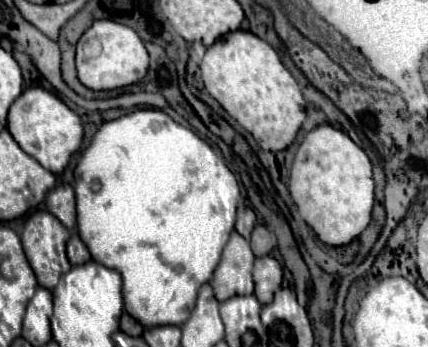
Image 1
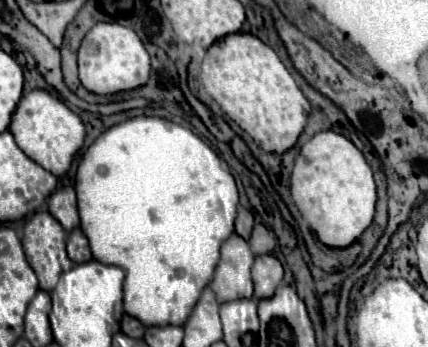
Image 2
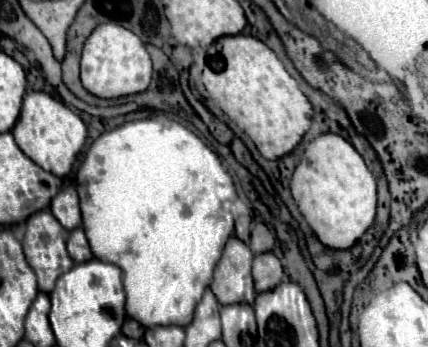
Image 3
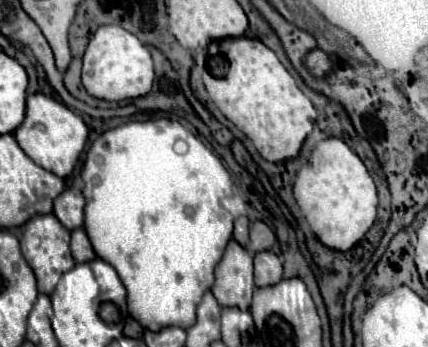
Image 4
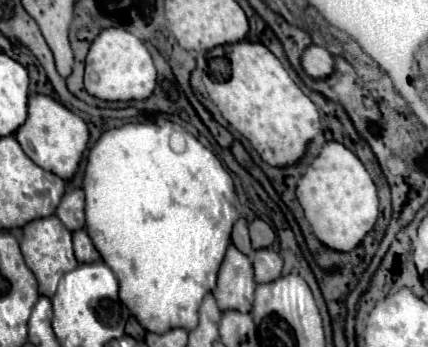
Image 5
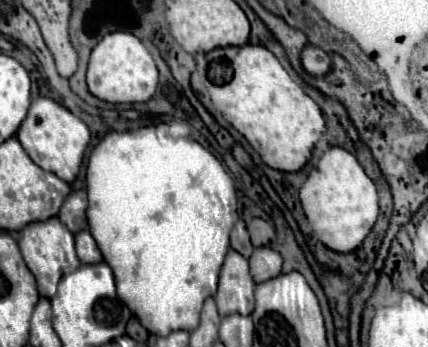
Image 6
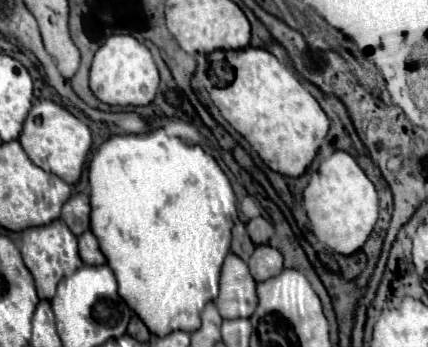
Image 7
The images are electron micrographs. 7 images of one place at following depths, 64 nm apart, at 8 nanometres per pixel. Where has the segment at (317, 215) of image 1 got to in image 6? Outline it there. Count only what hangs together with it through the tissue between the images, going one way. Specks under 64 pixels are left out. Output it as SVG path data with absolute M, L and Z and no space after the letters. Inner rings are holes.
M330 148L300 188L300 202L310 226L328 248L348 254L356 250L378 218L378 194L358 160L344 148Z

